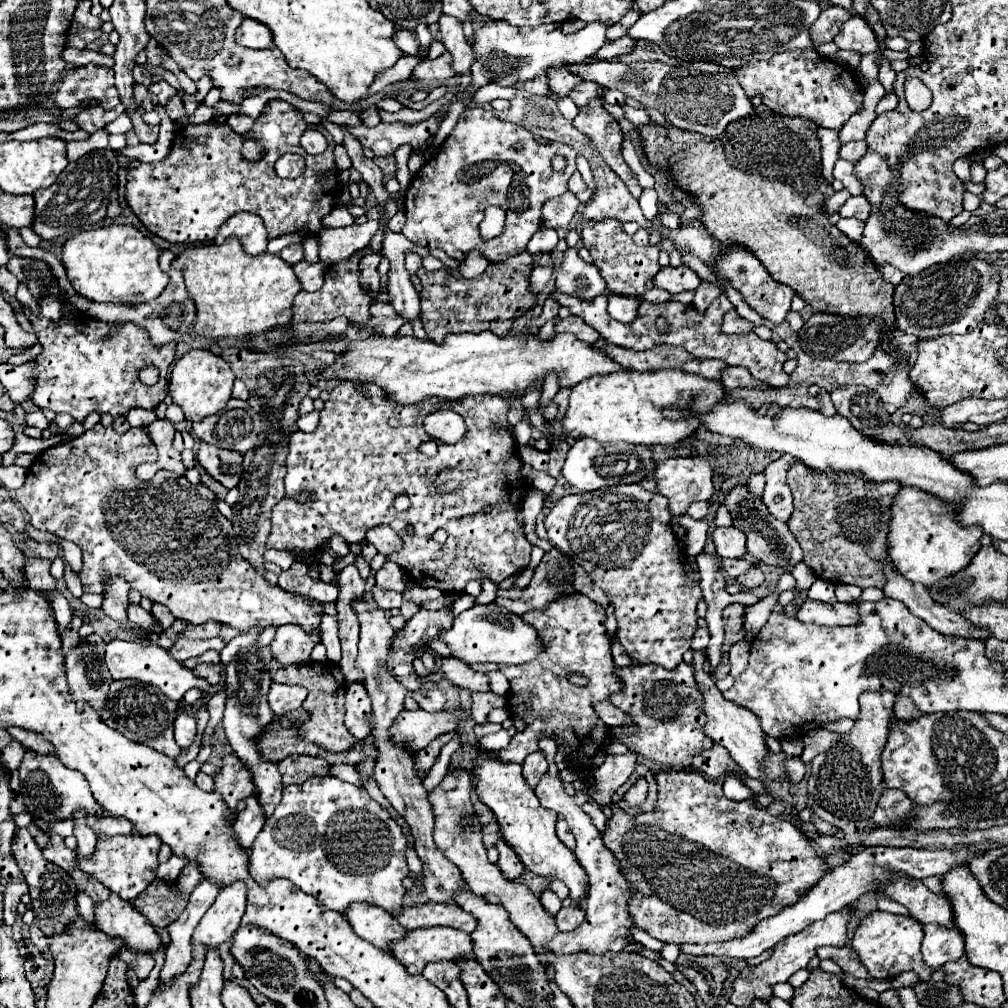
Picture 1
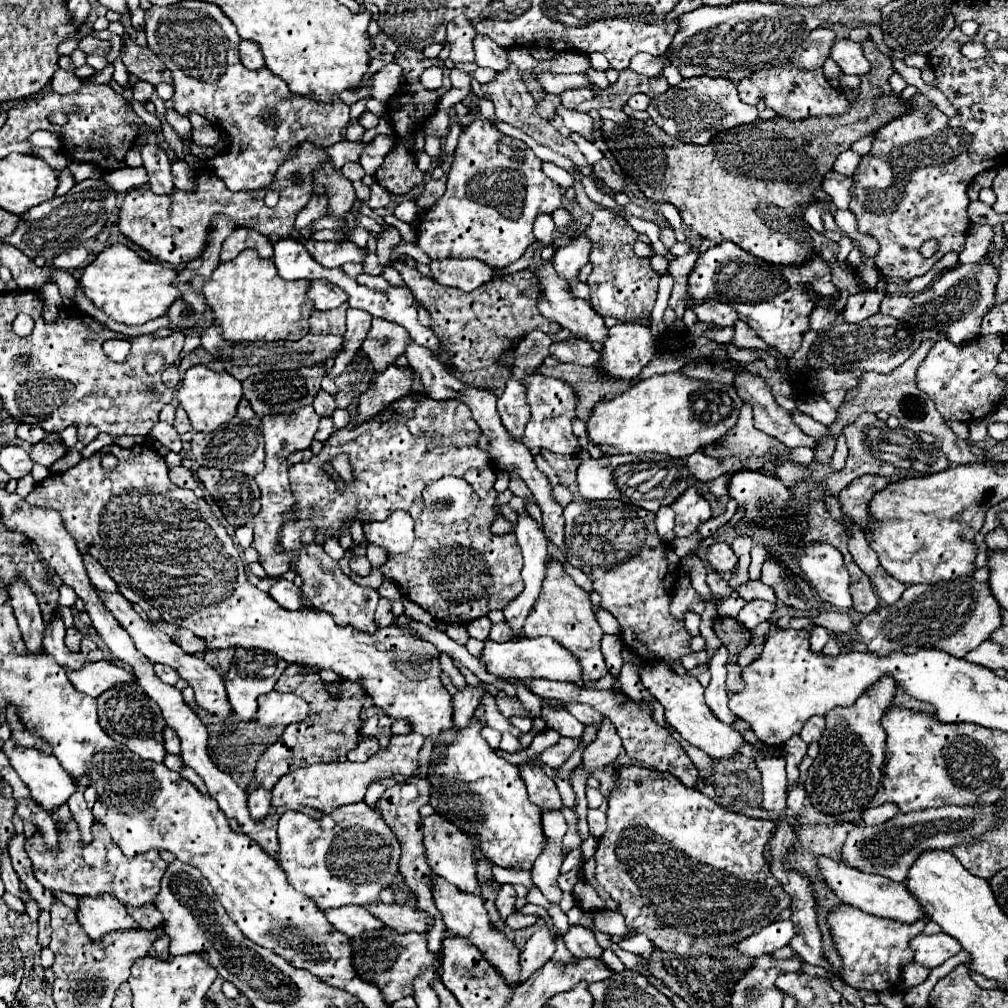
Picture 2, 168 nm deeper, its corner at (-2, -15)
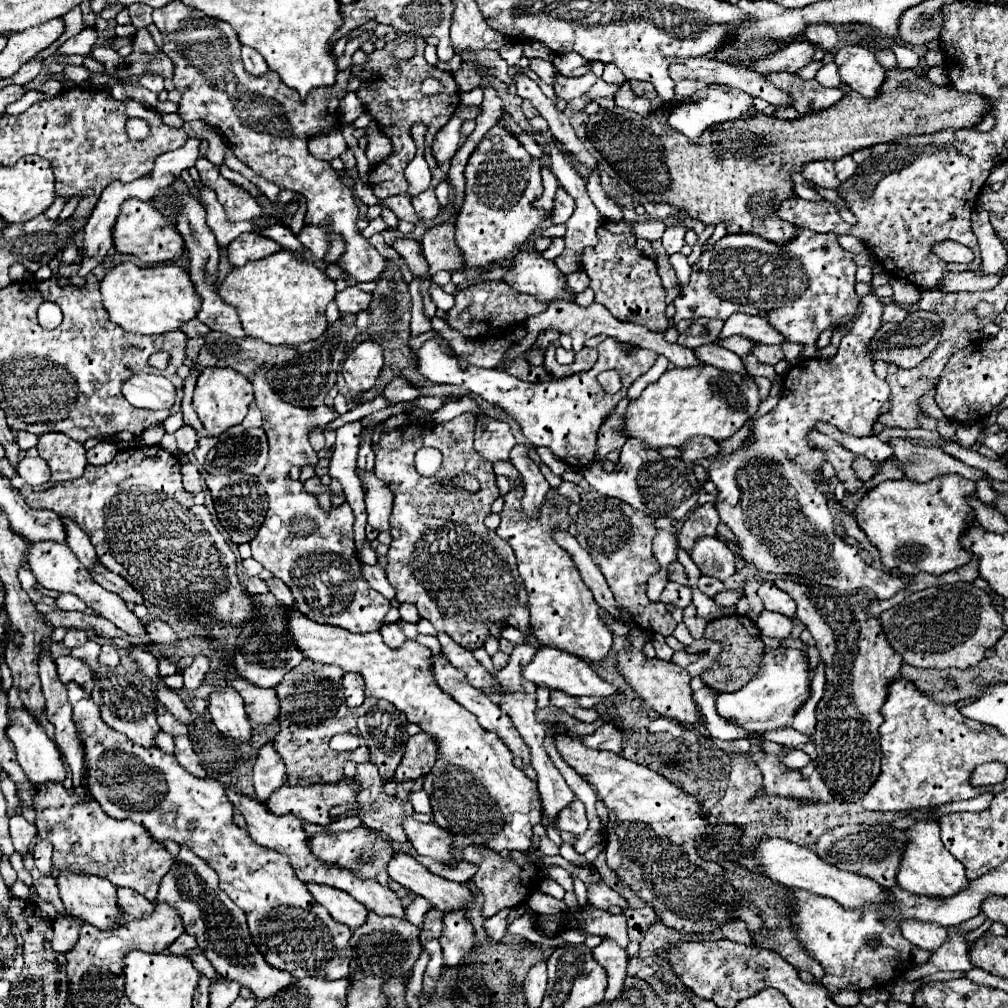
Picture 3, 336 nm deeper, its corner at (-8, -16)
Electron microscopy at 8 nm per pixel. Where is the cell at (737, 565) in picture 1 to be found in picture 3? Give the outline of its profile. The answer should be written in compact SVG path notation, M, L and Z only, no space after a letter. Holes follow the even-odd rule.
M764 582L758 588L758 596L760 596L760 600L762 600L762 604L764 604L766 610L786 614L788 618L796 616L796 604L794 604L794 600L786 592L782 592L780 588L776 588L774 582Z

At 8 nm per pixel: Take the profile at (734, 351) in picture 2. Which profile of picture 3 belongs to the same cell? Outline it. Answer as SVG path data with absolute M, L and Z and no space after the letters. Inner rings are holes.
M758 344L758 362L760 364L776 364L784 360L784 354L782 354L782 348L780 346L764 346L764 344Z

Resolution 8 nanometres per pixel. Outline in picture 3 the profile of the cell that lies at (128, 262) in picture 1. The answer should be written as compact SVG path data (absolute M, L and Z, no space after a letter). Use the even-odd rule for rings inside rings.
M120 262L106 272L100 282L100 292L110 320L136 334L164 334L178 330L196 316L202 304L188 272L176 264L140 268L134 262Z

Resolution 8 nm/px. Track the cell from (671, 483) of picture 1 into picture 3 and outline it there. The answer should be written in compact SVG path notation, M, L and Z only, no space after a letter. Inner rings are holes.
M706 502L698 508L694 508L682 526L682 532L678 536L680 548L684 548L686 552L692 550L692 544L696 544L696 540L704 538L704 536L716 536L716 526L720 522L720 516L716 512L716 506Z

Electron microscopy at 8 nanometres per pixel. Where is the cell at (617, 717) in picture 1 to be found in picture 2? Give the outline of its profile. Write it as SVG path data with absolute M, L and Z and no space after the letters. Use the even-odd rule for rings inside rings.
M564 703L562 709L566 709L568 713L572 713L580 723L584 725L594 725L600 727L602 725L602 715L598 711L594 711L590 705L582 705L582 703Z

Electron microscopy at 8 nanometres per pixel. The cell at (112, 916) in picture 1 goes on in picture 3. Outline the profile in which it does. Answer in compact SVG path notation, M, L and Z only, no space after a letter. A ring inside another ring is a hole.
M60 872L58 890L60 890L60 898L70 916L76 916L104 932L126 924L126 916L124 916L124 912L120 912L118 904L116 904L116 886L112 882L108 882L104 878L96 878L96 876L86 876L86 874Z

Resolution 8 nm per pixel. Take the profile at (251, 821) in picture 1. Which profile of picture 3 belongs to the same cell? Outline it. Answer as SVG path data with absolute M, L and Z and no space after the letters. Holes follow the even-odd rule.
M266 744L260 748L258 758L254 762L254 788L256 798L260 802L266 802L272 792L276 792L286 782L286 770L284 762L272 748L272 744Z

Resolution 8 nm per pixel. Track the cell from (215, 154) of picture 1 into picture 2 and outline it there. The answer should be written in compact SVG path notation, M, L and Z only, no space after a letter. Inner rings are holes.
M306 143L306 147L298 147L298 155L282 163L270 187L280 191L280 203L274 209L264 205L266 191L240 191L240 193L226 191L226 185L220 179L216 179L214 171L210 169L200 171L200 175L196 177L194 193L184 193L176 189L174 195L164 197L164 195L154 195L148 187L140 187L140 189L128 191L128 195L124 197L124 203L118 215L118 229L126 239L146 249L152 257L172 265L190 263L190 259L196 259L200 255L202 247L206 247L210 219L218 211L222 211L224 215L230 215L238 223L238 227L254 227L262 231L262 235L276 233L280 237L288 237L294 229L296 215L306 207L312 195L310 171L314 171L314 167L324 161L328 159L322 147L316 147L312 143ZM282 183L288 183L288 185L282 185Z

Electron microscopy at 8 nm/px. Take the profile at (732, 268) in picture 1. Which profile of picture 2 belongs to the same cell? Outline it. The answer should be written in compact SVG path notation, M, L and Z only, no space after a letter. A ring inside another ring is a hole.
M722 241L698 257L688 277L688 295L694 305L704 301L722 301L732 305L744 323L790 359L802 345L802 337L810 329L810 313L816 307L808 289L812 287L816 297L840 299L840 291L834 287L830 277L830 263L818 255L802 265L780 267L746 253L730 241Z

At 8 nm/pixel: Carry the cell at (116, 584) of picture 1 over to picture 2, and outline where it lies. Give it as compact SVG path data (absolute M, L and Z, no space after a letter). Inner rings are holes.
M82 553L82 561L84 561L84 567L86 567L86 571L88 571L90 581L92 581L96 587L102 587L104 591L118 591L118 587L116 587L116 583L112 581L112 577L106 573L106 569L104 569L92 555Z

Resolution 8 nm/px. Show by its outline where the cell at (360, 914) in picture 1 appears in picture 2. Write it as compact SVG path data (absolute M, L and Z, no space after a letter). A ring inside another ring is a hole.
M344 905L336 909L326 909L324 915L340 933L348 937L360 935L360 931L376 931L376 927L384 927L382 921L374 919L374 915L370 915L370 911L366 911L360 905Z

